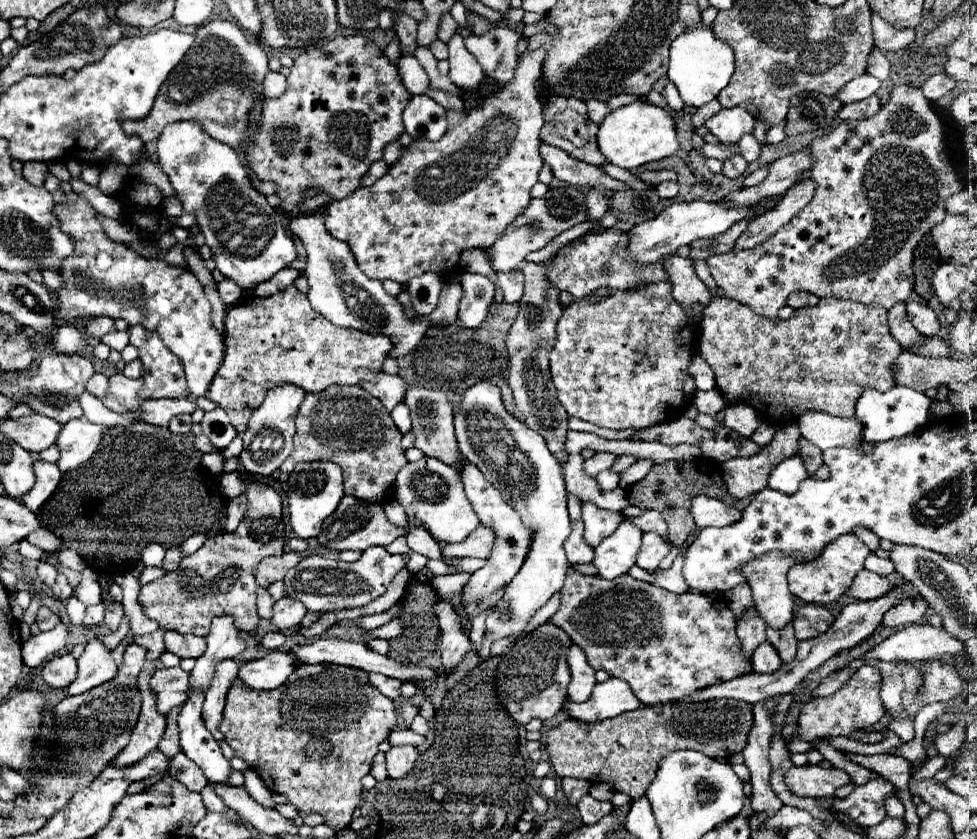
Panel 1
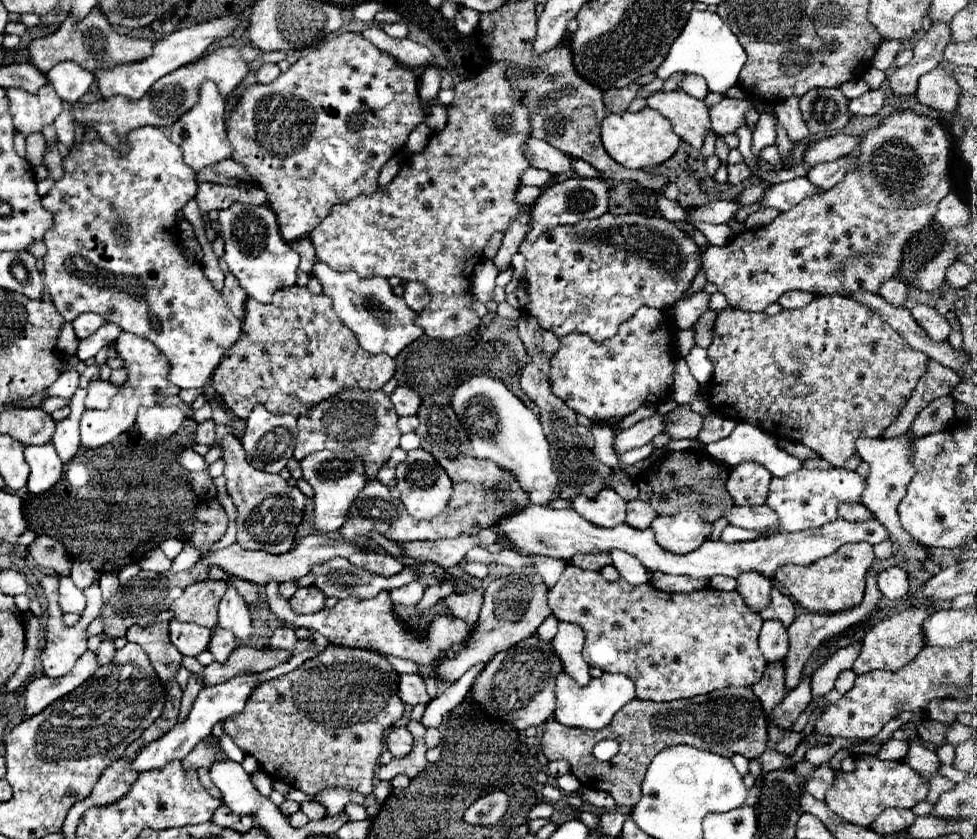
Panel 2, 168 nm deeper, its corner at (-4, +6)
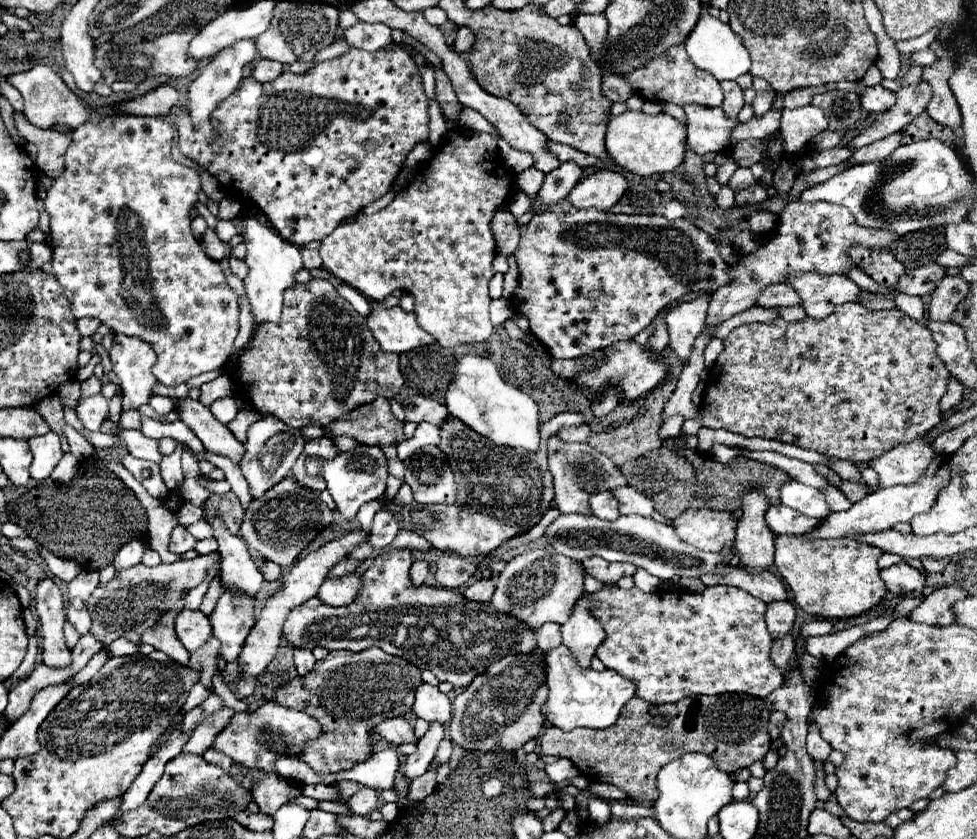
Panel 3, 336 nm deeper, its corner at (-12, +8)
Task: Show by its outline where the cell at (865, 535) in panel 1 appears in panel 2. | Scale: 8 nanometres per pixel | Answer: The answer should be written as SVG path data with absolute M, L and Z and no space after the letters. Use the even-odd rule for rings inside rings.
M840 504L838 508L840 518L850 520L850 522L860 522L860 520L868 520L872 514L868 512L868 508L864 508L862 504Z

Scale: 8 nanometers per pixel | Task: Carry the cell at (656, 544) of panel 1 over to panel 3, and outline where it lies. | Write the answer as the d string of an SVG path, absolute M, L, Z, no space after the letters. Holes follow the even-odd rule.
M700 508L684 510L684 514L672 520L672 528L676 530L678 538L690 546L704 552L718 552L724 544L732 546L736 520L730 512Z

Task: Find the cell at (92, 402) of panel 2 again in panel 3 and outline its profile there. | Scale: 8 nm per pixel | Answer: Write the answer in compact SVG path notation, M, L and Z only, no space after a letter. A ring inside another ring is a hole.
M102 392L94 394L76 406L76 414L88 430L98 430L102 420L108 416L108 398Z

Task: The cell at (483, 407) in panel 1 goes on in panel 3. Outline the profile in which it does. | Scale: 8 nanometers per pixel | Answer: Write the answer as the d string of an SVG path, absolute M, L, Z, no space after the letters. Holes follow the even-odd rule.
M464 356L456 366L456 378L446 390L448 412L462 420L468 428L500 446L520 446L526 452L536 452L540 446L538 404L516 386L506 384L496 364L480 356Z

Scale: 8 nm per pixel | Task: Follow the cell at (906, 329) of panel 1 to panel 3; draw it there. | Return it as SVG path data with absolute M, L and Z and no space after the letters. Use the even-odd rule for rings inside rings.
M852 248L850 252L860 264L864 264L864 272L878 280L880 284L894 288L898 284L898 278L904 274L904 266L890 254L890 252L874 252L868 248Z

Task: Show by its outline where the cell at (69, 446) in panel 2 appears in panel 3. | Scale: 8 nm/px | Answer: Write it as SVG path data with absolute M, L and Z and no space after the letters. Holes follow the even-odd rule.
M68 452L68 454L62 456L60 464L54 468L52 480L56 480L56 482L70 482L76 476L76 472L78 472L78 460L74 458L74 454Z

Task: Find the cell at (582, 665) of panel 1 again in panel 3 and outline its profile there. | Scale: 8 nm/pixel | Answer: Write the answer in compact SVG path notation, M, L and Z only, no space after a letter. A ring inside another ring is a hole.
M578 600L570 620L562 626L564 646L572 650L580 668L590 668L590 660L598 644L606 638L606 632L602 630L600 622L592 614L588 614L588 610L590 604Z

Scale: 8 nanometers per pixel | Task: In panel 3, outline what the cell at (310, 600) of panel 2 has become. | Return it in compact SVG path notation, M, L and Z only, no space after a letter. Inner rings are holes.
M348 574L344 578L330 578L320 586L316 598L320 602L326 602L326 606L346 606L356 598L358 588L360 576L356 574Z

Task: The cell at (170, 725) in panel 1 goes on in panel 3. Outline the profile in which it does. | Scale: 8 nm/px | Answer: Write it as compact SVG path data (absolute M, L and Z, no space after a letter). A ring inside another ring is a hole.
M212 636L212 638L202 646L202 650L190 654L190 666L200 670L200 682L202 682L206 688L212 688L212 674L214 674L214 670L218 668L218 658L216 658L216 656L218 656L218 650L220 650L220 642Z

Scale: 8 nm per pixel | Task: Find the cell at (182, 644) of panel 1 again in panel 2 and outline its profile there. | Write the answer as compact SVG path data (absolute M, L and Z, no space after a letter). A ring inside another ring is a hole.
M170 620L170 640L184 656L198 656L208 648L212 630L180 620Z

